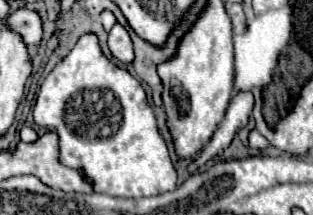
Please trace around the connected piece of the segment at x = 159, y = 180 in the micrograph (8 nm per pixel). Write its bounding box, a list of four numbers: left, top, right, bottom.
[34,33,176,197]

